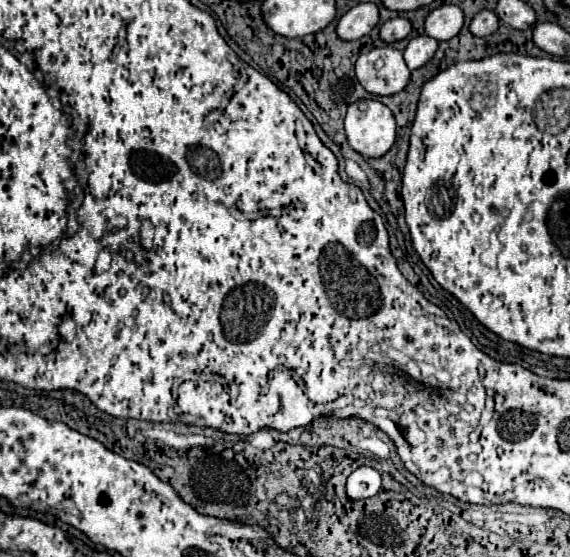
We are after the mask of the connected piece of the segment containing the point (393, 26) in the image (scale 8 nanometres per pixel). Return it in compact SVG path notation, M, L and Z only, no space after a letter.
M398 16L398 18L392 18L380 26L380 40L386 44L392 44L396 40L406 38L410 34L410 30L412 30L410 22L406 18Z

